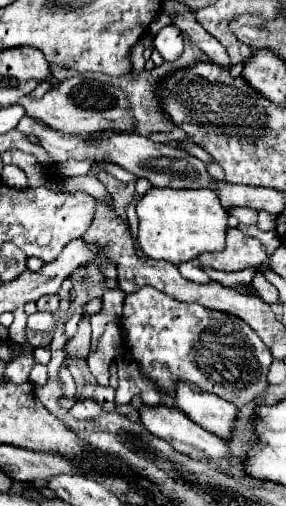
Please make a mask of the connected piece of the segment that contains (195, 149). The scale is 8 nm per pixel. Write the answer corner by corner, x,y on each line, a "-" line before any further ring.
183,140
183,142
179,142
179,144
183,144
183,146
187,146
189,148
189,152
191,154
195,154
199,160
203,160
205,164
211,164
213,162
213,158
211,158
211,154
209,152
205,152
201,146
197,146
197,144
193,144
193,142
189,142
189,140

